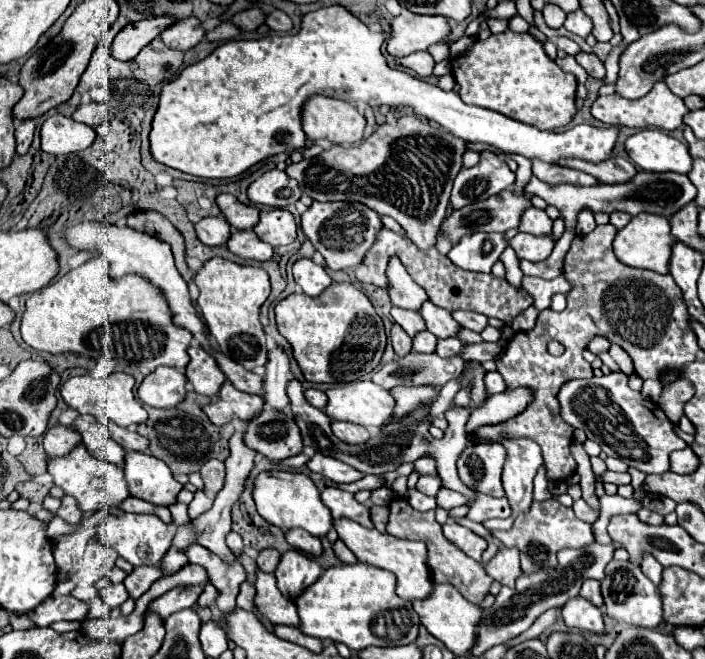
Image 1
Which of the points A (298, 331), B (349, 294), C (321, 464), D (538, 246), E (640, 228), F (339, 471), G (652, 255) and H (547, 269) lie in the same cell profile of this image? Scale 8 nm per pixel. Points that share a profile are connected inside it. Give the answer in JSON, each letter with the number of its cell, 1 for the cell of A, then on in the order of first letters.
{"A":1,"B":1,"C":2,"D":3,"E":4,"F":2,"G":4,"H":5}

